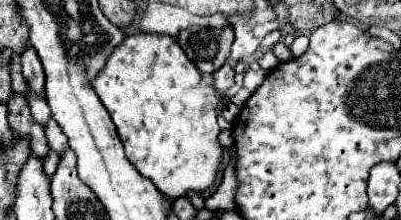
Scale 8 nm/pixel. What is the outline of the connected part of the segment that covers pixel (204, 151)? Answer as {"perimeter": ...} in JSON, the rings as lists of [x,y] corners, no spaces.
{"perimeter":[[[136,33],[128,35],[108,57],[104,69],[92,81],[96,95],[110,113],[118,137],[126,149],[126,157],[134,167],[168,197],[184,197],[186,191],[204,191],[214,179],[222,157],[218,145],[220,127],[216,123],[218,97],[210,85],[202,85],[202,73],[184,55],[182,47],[170,35]]]}

